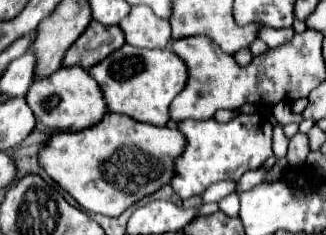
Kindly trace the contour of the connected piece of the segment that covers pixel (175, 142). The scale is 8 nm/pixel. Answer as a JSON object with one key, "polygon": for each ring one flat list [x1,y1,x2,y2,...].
{"polygon":[[108,113,98,125,80,133,52,135,40,149,40,165,82,209,118,217,130,205,170,183,174,161,184,151,184,145,184,135,178,129,156,127,120,113]]}

